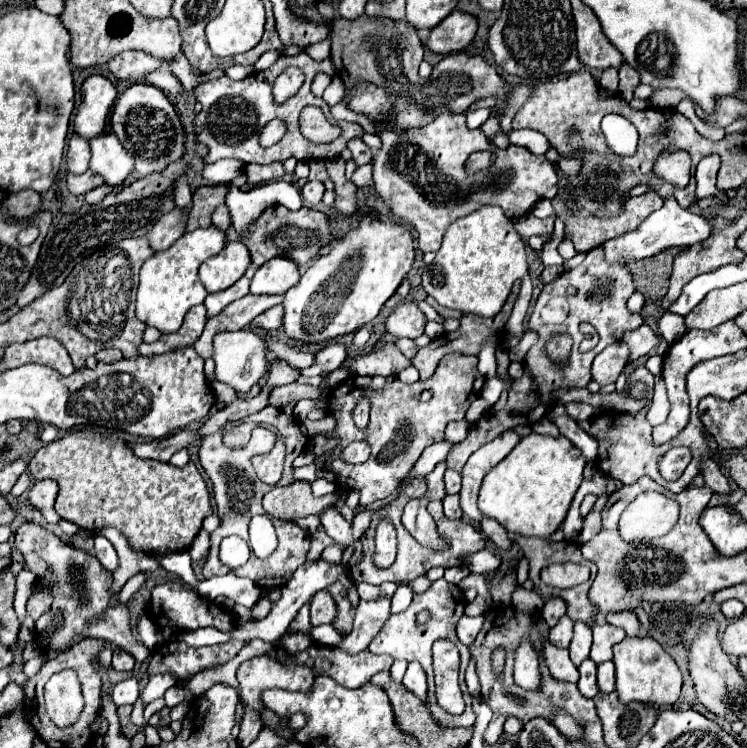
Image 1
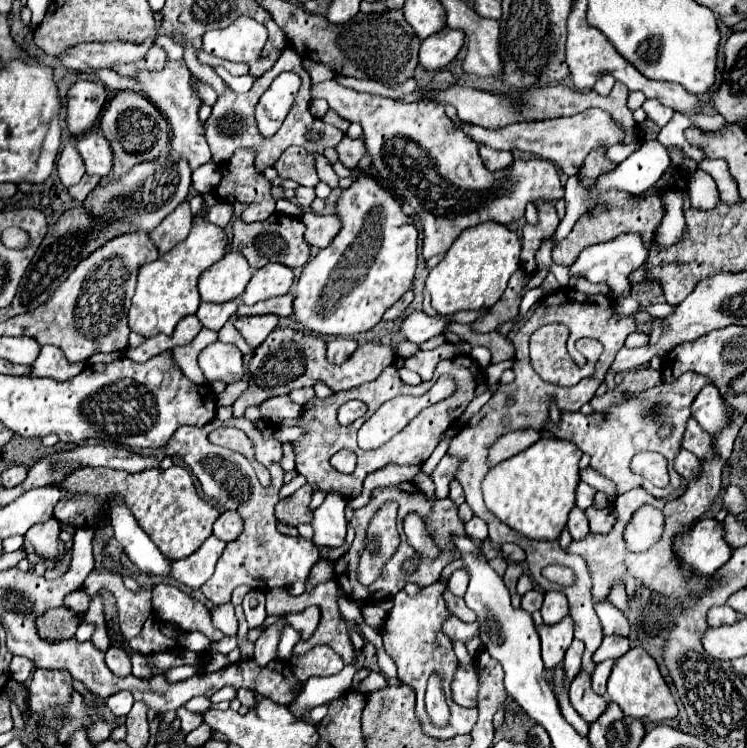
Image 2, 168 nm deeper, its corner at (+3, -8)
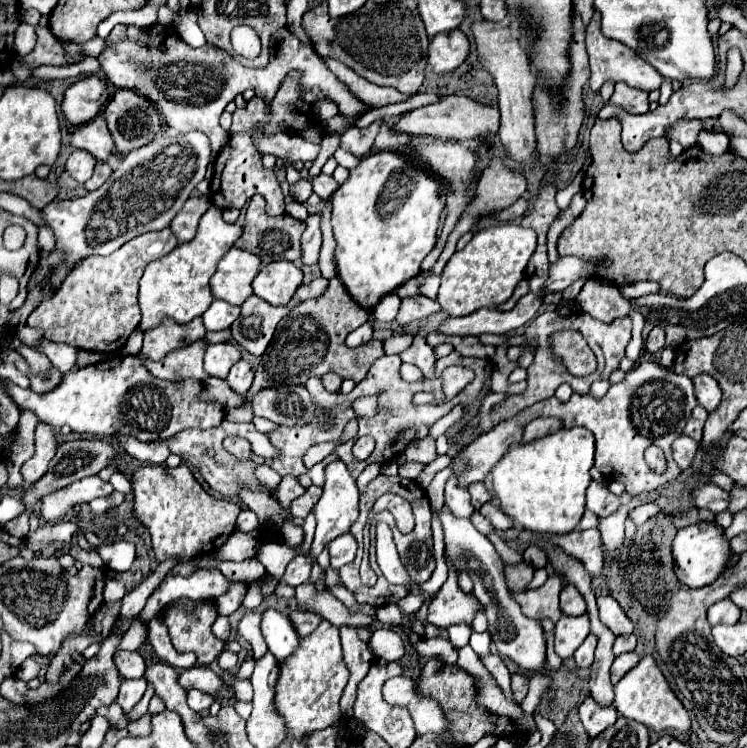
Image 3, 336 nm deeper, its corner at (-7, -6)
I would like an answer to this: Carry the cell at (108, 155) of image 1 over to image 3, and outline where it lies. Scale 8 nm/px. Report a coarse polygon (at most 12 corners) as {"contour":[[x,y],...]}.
{"contour":[[103,116],[77,128],[75,148],[107,162],[115,142]]}

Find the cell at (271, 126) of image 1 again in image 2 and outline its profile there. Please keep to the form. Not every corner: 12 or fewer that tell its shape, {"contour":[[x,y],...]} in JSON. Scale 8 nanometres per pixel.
{"contour":[[239,148],[221,166],[213,192],[247,204],[245,223],[275,212],[271,182]]}

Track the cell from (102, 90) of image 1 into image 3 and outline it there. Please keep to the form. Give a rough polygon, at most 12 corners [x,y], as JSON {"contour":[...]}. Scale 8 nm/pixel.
{"contour":[[99,76],[67,88],[63,114],[73,126],[91,122],[107,104]]}

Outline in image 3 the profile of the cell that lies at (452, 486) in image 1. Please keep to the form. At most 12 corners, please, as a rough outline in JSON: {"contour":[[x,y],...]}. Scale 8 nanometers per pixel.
{"contour":[[481,482],[469,486],[475,510],[489,502],[489,492]]}

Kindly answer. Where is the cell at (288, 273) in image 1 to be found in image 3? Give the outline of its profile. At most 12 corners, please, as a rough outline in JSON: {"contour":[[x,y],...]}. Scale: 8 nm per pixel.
{"contour":[[279,260],[261,266],[253,292],[279,306],[291,300],[301,268]]}

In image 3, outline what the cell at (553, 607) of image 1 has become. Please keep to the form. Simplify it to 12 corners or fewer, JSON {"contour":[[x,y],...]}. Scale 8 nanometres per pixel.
{"contour":[[575,586],[561,590],[561,612],[565,616],[585,614],[583,596]]}

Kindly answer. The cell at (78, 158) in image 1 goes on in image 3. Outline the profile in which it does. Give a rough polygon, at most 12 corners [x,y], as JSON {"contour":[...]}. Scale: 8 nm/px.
{"contour":[[73,150],[67,172],[85,184],[95,168],[89,152]]}

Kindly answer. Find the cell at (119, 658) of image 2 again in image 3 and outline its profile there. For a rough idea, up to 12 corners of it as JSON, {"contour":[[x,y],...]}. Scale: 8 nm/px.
{"contour":[[119,650],[115,666],[121,678],[143,678],[139,652]]}

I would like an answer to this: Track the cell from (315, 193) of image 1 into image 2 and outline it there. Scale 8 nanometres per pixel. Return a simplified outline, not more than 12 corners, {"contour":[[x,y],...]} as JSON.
{"contour":[[299,186],[295,190],[295,202],[301,208],[309,208],[315,198],[313,188]]}

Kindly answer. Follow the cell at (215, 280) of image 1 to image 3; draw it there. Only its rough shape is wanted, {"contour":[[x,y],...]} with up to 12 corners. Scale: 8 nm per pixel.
{"contour":[[231,248],[211,278],[213,298],[241,306],[259,258]]}

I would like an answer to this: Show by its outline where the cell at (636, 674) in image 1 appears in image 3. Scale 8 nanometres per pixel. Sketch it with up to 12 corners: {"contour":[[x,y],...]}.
{"contour":[[651,654],[615,686],[617,712],[651,730],[691,718]]}

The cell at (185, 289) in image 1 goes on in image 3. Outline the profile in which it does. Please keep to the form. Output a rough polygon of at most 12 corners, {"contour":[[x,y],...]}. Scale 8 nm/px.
{"contour":[[211,206],[197,236],[151,262],[139,328],[187,324],[213,302],[209,280],[241,226]]}

